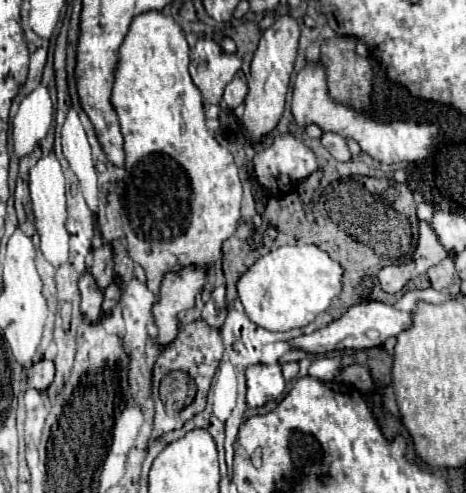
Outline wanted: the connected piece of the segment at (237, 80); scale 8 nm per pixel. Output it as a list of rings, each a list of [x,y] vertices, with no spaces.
[[[238,70],[236,76],[232,78],[232,82],[224,90],[224,102],[228,104],[228,108],[236,108],[236,106],[240,106],[244,102],[246,92],[248,92],[248,84],[246,84],[244,72]]]

